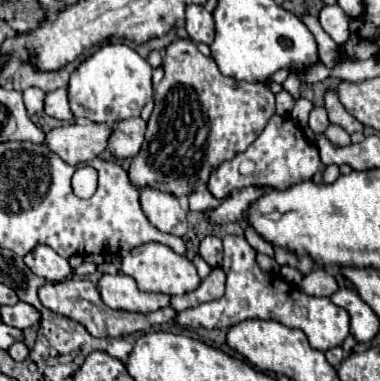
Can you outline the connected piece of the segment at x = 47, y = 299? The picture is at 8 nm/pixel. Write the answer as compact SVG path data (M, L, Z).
M67 278L67 280L57 282L57 284L45 284L45 286L39 288L39 300L41 300L41 304L45 308L49 308L49 310L53 310L57 314L63 314L63 316L83 324L87 328L87 332L97 336L97 338L129 336L129 334L147 330L153 324L169 322L169 320L173 320L177 316L177 312L173 308L163 308L163 310L157 310L155 314L131 314L131 312L125 312L125 310L111 310L107 304L103 304L99 288L91 280Z

